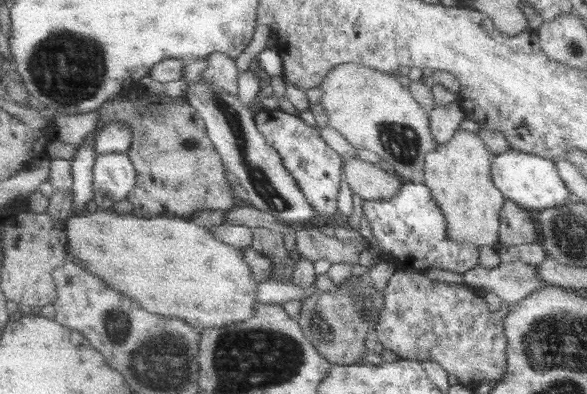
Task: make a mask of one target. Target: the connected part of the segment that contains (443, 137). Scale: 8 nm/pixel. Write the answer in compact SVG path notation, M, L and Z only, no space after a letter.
M459 99L448 105L436 105L430 110L430 128L438 144L450 141L462 126L464 118L467 118L466 111L461 107Z

